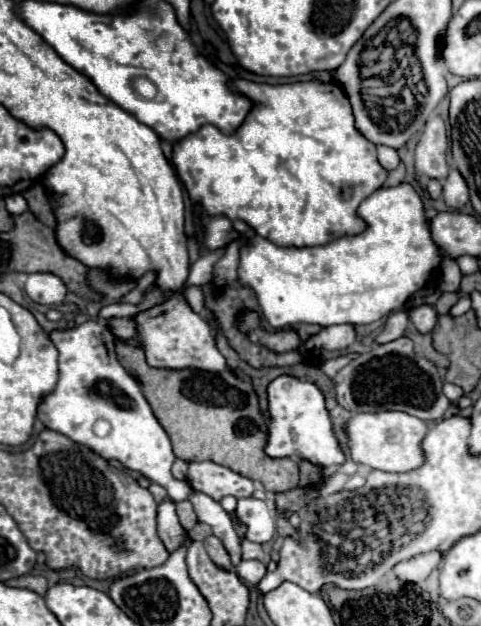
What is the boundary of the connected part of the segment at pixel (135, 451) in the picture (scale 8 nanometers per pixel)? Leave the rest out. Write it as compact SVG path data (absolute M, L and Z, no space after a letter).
M84 322L64 332L54 330L50 340L60 352L60 378L56 390L38 408L38 418L44 426L92 448L106 460L118 460L126 468L140 472L150 482L160 484L174 502L186 500L192 488L188 482L176 480L170 472L176 460L170 438L162 428L156 428L160 422L142 396L140 382L116 360L114 336L106 322Z

